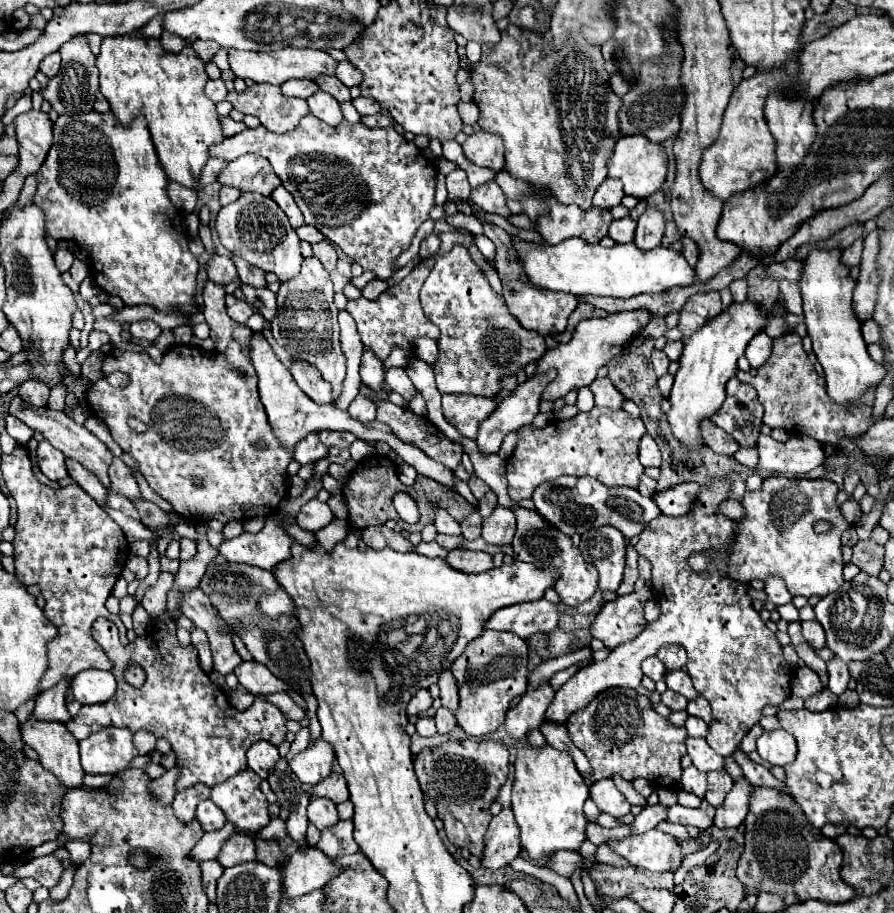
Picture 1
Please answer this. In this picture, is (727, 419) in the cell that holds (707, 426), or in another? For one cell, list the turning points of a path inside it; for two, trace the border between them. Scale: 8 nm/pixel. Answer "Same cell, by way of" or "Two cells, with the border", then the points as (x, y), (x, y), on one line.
Two cells, with the border (711, 419), (727, 434), (731, 434), (739, 443), (740, 448)

